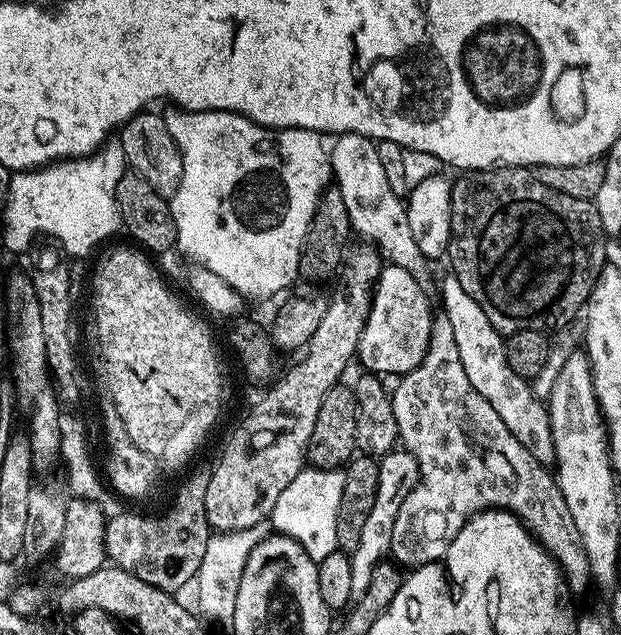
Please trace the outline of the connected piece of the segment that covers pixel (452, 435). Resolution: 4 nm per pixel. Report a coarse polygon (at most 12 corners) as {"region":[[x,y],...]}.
{"region":[[452,327],[391,393],[420,481],[391,559],[443,560],[489,508],[573,593],[590,562],[555,475],[470,386]]}

